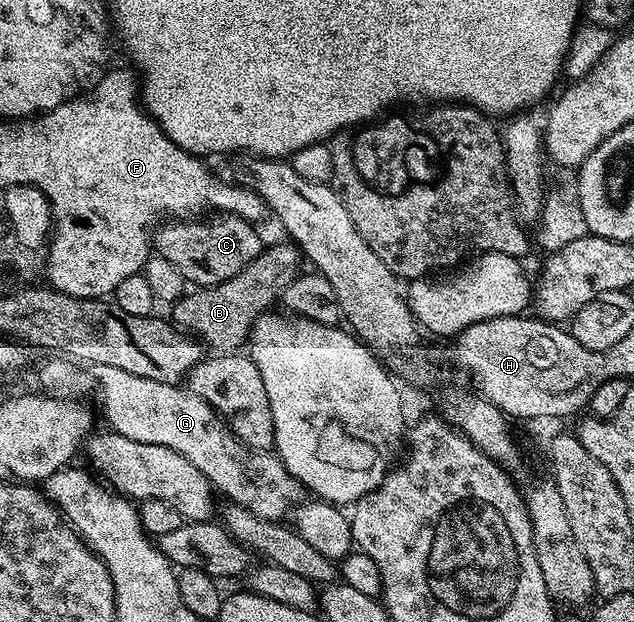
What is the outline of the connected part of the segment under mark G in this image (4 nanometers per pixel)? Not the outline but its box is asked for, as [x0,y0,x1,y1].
[40,358,305,522]

